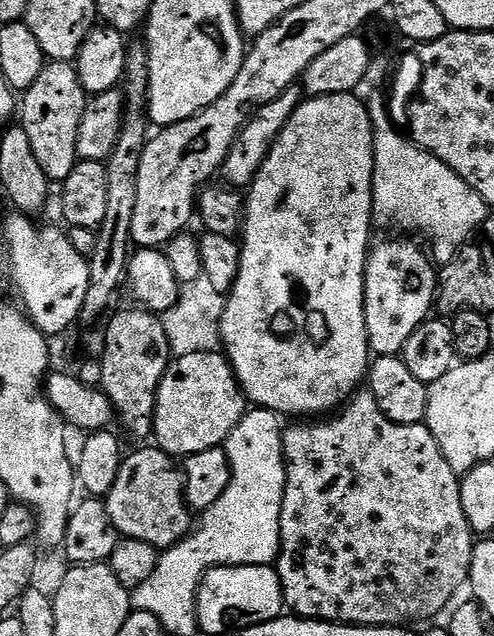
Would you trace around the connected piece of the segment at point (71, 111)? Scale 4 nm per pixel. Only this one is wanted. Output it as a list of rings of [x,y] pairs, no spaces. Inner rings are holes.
[[[64,60],[47,63],[40,78],[36,78],[36,82],[32,82],[32,86],[25,89],[23,96],[26,97],[23,100],[21,97],[20,100],[20,126],[24,134],[28,134],[28,142],[32,142],[36,159],[40,161],[40,166],[49,180],[66,180],[79,162],[76,142],[82,115],[88,103],[88,93],[82,87],[77,67]]]

